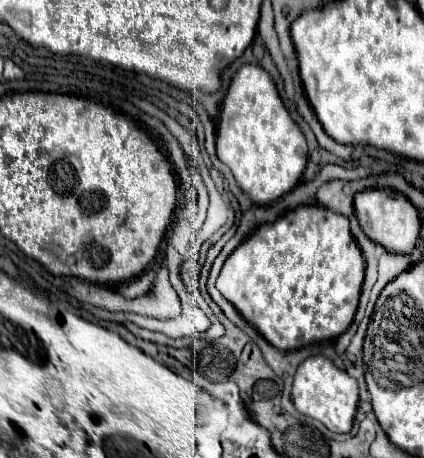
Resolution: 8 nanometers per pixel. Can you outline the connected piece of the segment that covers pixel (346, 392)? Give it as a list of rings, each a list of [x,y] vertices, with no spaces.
[[[309,356],[299,364],[295,372],[293,404],[301,414],[307,414],[323,422],[331,432],[345,434],[353,426],[353,418],[359,404],[359,388],[357,388],[357,382],[345,370],[339,370],[329,358]]]

